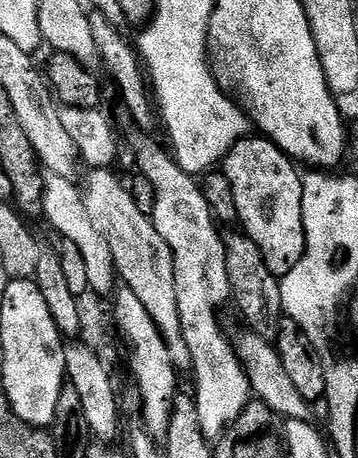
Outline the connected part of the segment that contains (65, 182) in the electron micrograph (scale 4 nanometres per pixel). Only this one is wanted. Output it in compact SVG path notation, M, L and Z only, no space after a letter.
M50 173L44 174L43 217L48 218L49 224L60 233L61 239L70 241L82 252L82 257L86 262L89 290L101 296L107 296L108 293L111 295L118 286L114 256L110 256L110 248L106 244L106 239L95 230L94 224L86 212L81 187L73 179L54 176Z

